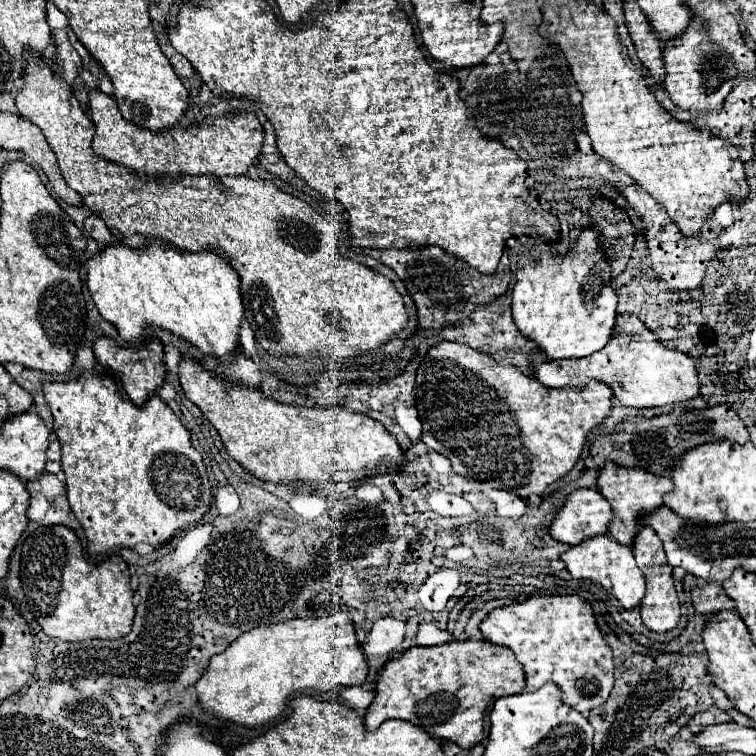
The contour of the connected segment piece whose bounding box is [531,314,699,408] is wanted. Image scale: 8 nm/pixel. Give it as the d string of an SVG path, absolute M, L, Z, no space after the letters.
M617 314L613 336L603 350L577 360L551 360L543 352L535 352L531 356L531 364L535 378L549 388L579 388L589 380L599 380L613 390L615 398L623 406L665 406L671 402L695 398L699 394L699 380L693 358L679 350L661 346L657 336L637 316L631 314Z

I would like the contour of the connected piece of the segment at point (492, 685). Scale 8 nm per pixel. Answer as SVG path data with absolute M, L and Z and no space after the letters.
M485 640L449 642L429 648L413 646L385 664L377 682L375 700L365 714L365 726L367 730L375 730L385 720L399 718L461 748L473 748L483 740L483 732L487 736L487 712L495 700L521 694L523 688L523 664L505 646Z

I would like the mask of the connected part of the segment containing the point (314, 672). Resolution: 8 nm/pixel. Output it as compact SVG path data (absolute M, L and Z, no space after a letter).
M335 610L323 618L295 618L295 620L277 622L271 626L259 626L249 632L243 632L235 642L227 646L225 652L211 656L209 668L195 684L195 688L201 706L205 710L215 712L225 720L255 728L277 718L283 712L285 702L291 694L299 694L307 688L329 692L333 688L357 686L365 682L367 672L369 672L369 662L361 652L361 644L357 642L351 618L345 612Z

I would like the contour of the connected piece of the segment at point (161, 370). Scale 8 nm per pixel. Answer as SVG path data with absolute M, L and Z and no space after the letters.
M99 336L95 342L93 342L93 352L95 352L95 358L99 360L99 364L103 366L105 372L117 376L125 388L125 392L129 394L129 398L135 402L135 404L143 404L151 394L155 394L157 388L165 382L165 376L167 368L165 362L163 362L163 344L159 338L151 338L151 350L139 350L139 348L125 348L125 346L119 346L115 340L107 338L107 336Z

